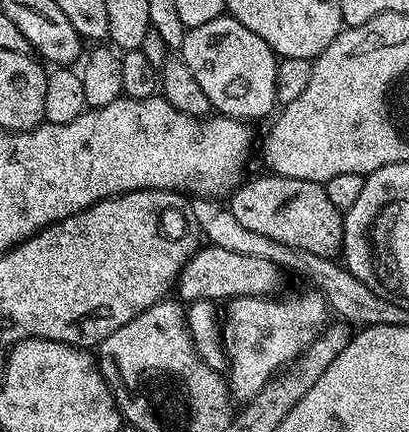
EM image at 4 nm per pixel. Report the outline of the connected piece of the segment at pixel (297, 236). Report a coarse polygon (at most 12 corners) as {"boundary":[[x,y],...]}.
{"boundary":[[263,173],[230,192],[245,229],[305,253],[342,252],[322,183]]}

